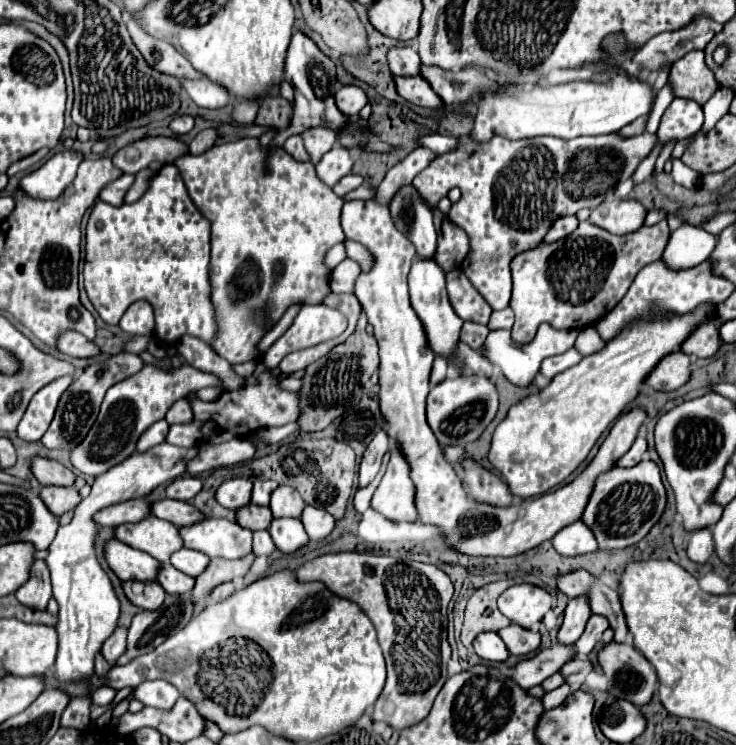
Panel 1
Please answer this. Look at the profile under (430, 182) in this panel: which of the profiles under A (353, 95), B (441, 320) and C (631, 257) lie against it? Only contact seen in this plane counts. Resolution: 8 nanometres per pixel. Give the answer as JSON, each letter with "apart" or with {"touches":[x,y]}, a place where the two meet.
{"A":"apart","B":{"touches":[447,293]},"C":{"touches":[510,269]}}

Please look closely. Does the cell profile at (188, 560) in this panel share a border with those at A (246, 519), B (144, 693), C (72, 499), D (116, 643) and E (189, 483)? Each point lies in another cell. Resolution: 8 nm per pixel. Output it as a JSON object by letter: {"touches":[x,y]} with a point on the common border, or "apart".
{"A":"apart","B":"apart","C":"apart","D":"apart","E":"apart"}

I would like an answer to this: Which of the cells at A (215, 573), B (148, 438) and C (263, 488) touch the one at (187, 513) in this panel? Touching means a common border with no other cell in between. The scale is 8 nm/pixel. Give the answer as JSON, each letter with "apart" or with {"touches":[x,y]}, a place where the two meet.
{"A":"apart","B":"apart","C":"apart"}

